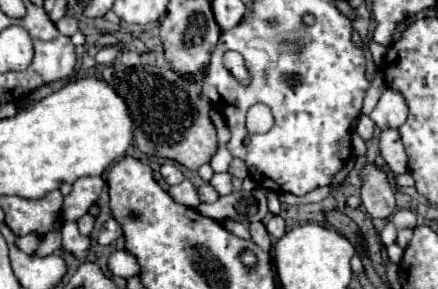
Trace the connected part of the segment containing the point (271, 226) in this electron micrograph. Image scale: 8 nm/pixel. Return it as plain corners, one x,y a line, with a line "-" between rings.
272,216
270,222
266,224
266,230
268,230
270,236
280,238
280,236
284,236
284,232
286,232
284,226
286,226
286,224
284,224
284,218
282,218
282,216

